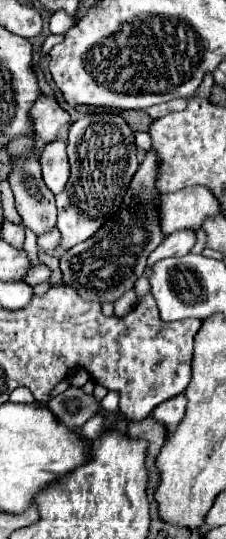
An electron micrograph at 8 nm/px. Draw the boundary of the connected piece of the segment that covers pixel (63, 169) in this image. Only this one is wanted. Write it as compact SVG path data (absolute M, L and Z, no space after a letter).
M53 140L45 144L41 152L41 168L43 168L43 182L53 194L59 194L65 190L65 184L69 180L69 162L65 154L65 142L63 140Z

